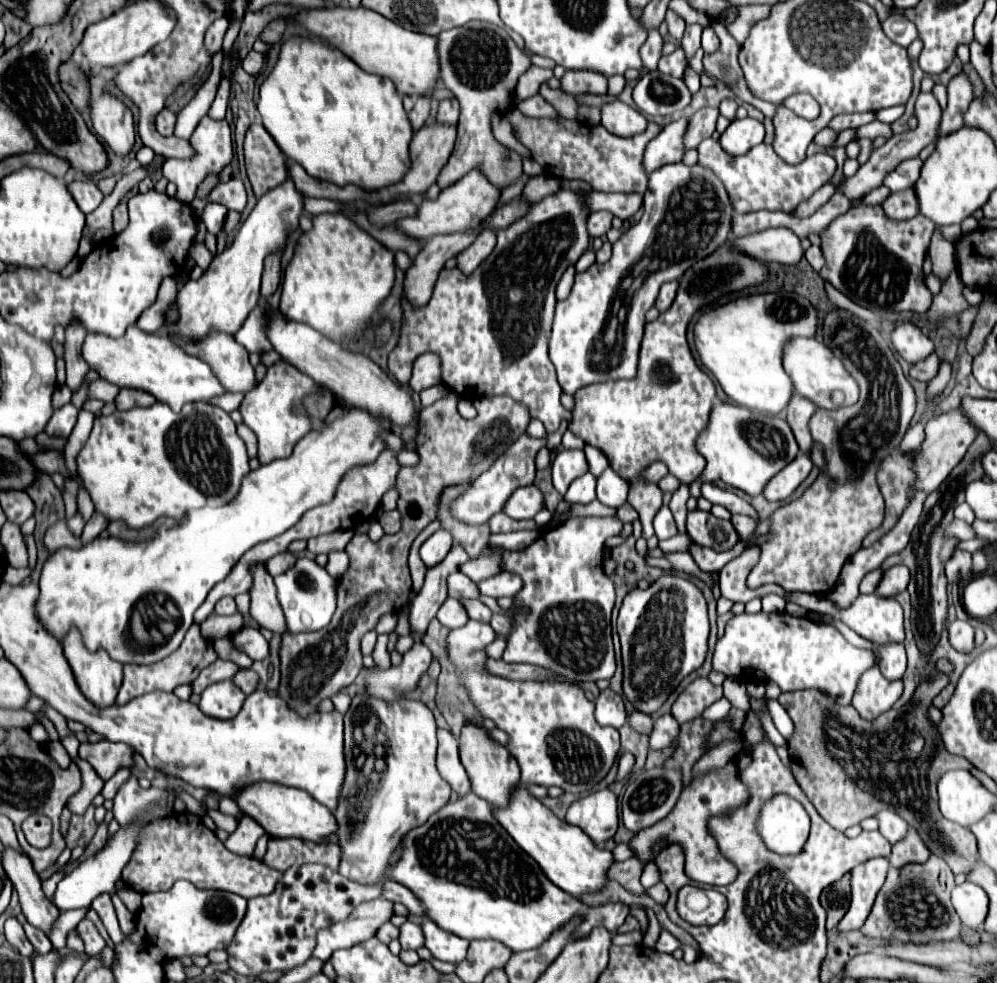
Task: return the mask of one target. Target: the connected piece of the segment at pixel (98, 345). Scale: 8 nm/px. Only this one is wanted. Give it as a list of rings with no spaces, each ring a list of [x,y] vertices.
[[[130,326],[120,338],[108,338],[92,332],[84,340],[82,356],[86,364],[100,374],[100,378],[120,388],[150,392],[152,396],[156,396],[156,400],[166,402],[174,412],[180,412],[186,402],[206,402],[212,396],[226,392],[212,374],[212,368],[196,356],[186,354],[180,346],[172,344],[166,332],[146,334],[138,326]]]

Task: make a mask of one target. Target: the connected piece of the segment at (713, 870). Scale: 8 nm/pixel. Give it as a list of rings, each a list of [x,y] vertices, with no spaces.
[[[730,760],[724,768],[714,768],[714,770],[708,770],[706,774],[696,776],[684,788],[684,794],[680,796],[680,802],[674,806],[674,810],[664,820],[660,820],[660,824],[654,824],[650,828],[636,832],[636,836],[630,840],[630,848],[642,864],[648,864],[652,860],[654,846],[678,844],[684,850],[686,874],[690,880],[700,884],[710,884],[710,886],[730,884],[736,880],[738,868],[720,852],[716,838],[708,832],[708,822],[714,816],[730,816],[732,812],[748,804],[748,796],[750,792],[748,792],[748,786],[740,780],[738,764]]]

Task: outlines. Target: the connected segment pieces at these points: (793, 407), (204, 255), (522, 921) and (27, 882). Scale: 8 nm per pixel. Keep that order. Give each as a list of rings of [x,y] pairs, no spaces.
[[[794,394],[788,402],[788,424],[796,436],[796,442],[800,446],[802,452],[808,452],[808,448],[812,446],[812,436],[808,432],[808,420],[812,418],[812,412],[816,410],[816,406],[806,400],[800,394]]]
[[[193,244],[189,250],[189,256],[192,257],[204,271],[207,270],[213,260],[213,255],[206,248],[205,244]]]
[[[474,792],[446,804],[426,824],[406,832],[402,842],[400,858],[388,868],[386,876],[420,898],[426,918],[466,940],[494,938],[514,952],[522,952],[538,948],[576,914],[582,914],[584,922],[574,938],[584,938],[596,926],[616,932],[628,916],[628,906],[622,902],[586,906],[556,888],[494,820],[490,804]]]
[[[4,848],[2,866],[18,892],[26,920],[42,932],[48,932],[52,928],[52,922],[58,918],[58,908],[44,896],[40,888],[40,878],[30,858],[12,852],[12,848]]]

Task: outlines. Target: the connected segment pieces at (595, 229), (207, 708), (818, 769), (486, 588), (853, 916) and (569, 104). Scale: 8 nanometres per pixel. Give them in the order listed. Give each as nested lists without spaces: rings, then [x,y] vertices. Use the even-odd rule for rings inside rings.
[[[600,210],[600,212],[592,212],[588,218],[588,232],[590,236],[604,236],[610,228],[612,228],[612,218],[614,214]]]
[[[222,680],[218,684],[210,684],[202,692],[202,700],[198,706],[204,714],[226,720],[234,718],[240,712],[244,698],[246,694],[232,680]]]
[[[936,676],[936,680],[926,680],[924,684],[918,686],[914,692],[914,698],[908,706],[902,710],[888,710],[880,714],[876,720],[864,720],[858,716],[856,708],[840,706],[832,696],[820,692],[820,690],[800,690],[800,692],[784,692],[778,696],[778,702],[784,706],[788,716],[794,722],[794,732],[788,740],[788,754],[790,754],[790,766],[796,776],[798,786],[804,790],[808,800],[814,804],[818,814],[832,824],[834,828],[846,830],[854,824],[858,824],[864,818],[876,816],[880,810],[892,810],[898,816],[902,816],[922,838],[922,842],[928,846],[930,854],[940,856],[954,874],[964,874],[968,876],[972,868],[978,862],[978,846],[976,846],[976,836],[968,830],[962,828],[942,816],[938,810],[938,794],[936,794],[936,784],[942,774],[950,770],[970,770],[972,764],[964,760],[962,756],[952,756],[944,752],[944,746],[940,744],[938,732],[934,724],[928,720],[926,710],[932,704],[932,698],[948,684],[946,676]],[[914,736],[924,736],[926,746],[920,754],[912,754],[908,748],[908,742]]]
[[[502,572],[494,578],[488,578],[478,584],[480,592],[492,598],[502,598],[502,596],[516,596],[522,590],[522,578],[514,572]]]
[[[878,856],[858,864],[852,870],[852,900],[846,916],[838,924],[838,932],[850,932],[862,928],[872,910],[878,890],[886,880],[888,868],[890,868],[888,858]]]
[[[542,82],[540,86],[540,96],[544,96],[546,102],[550,102],[558,114],[566,116],[566,118],[576,118],[576,100],[574,96],[560,92],[560,90],[552,90],[546,82]]]

